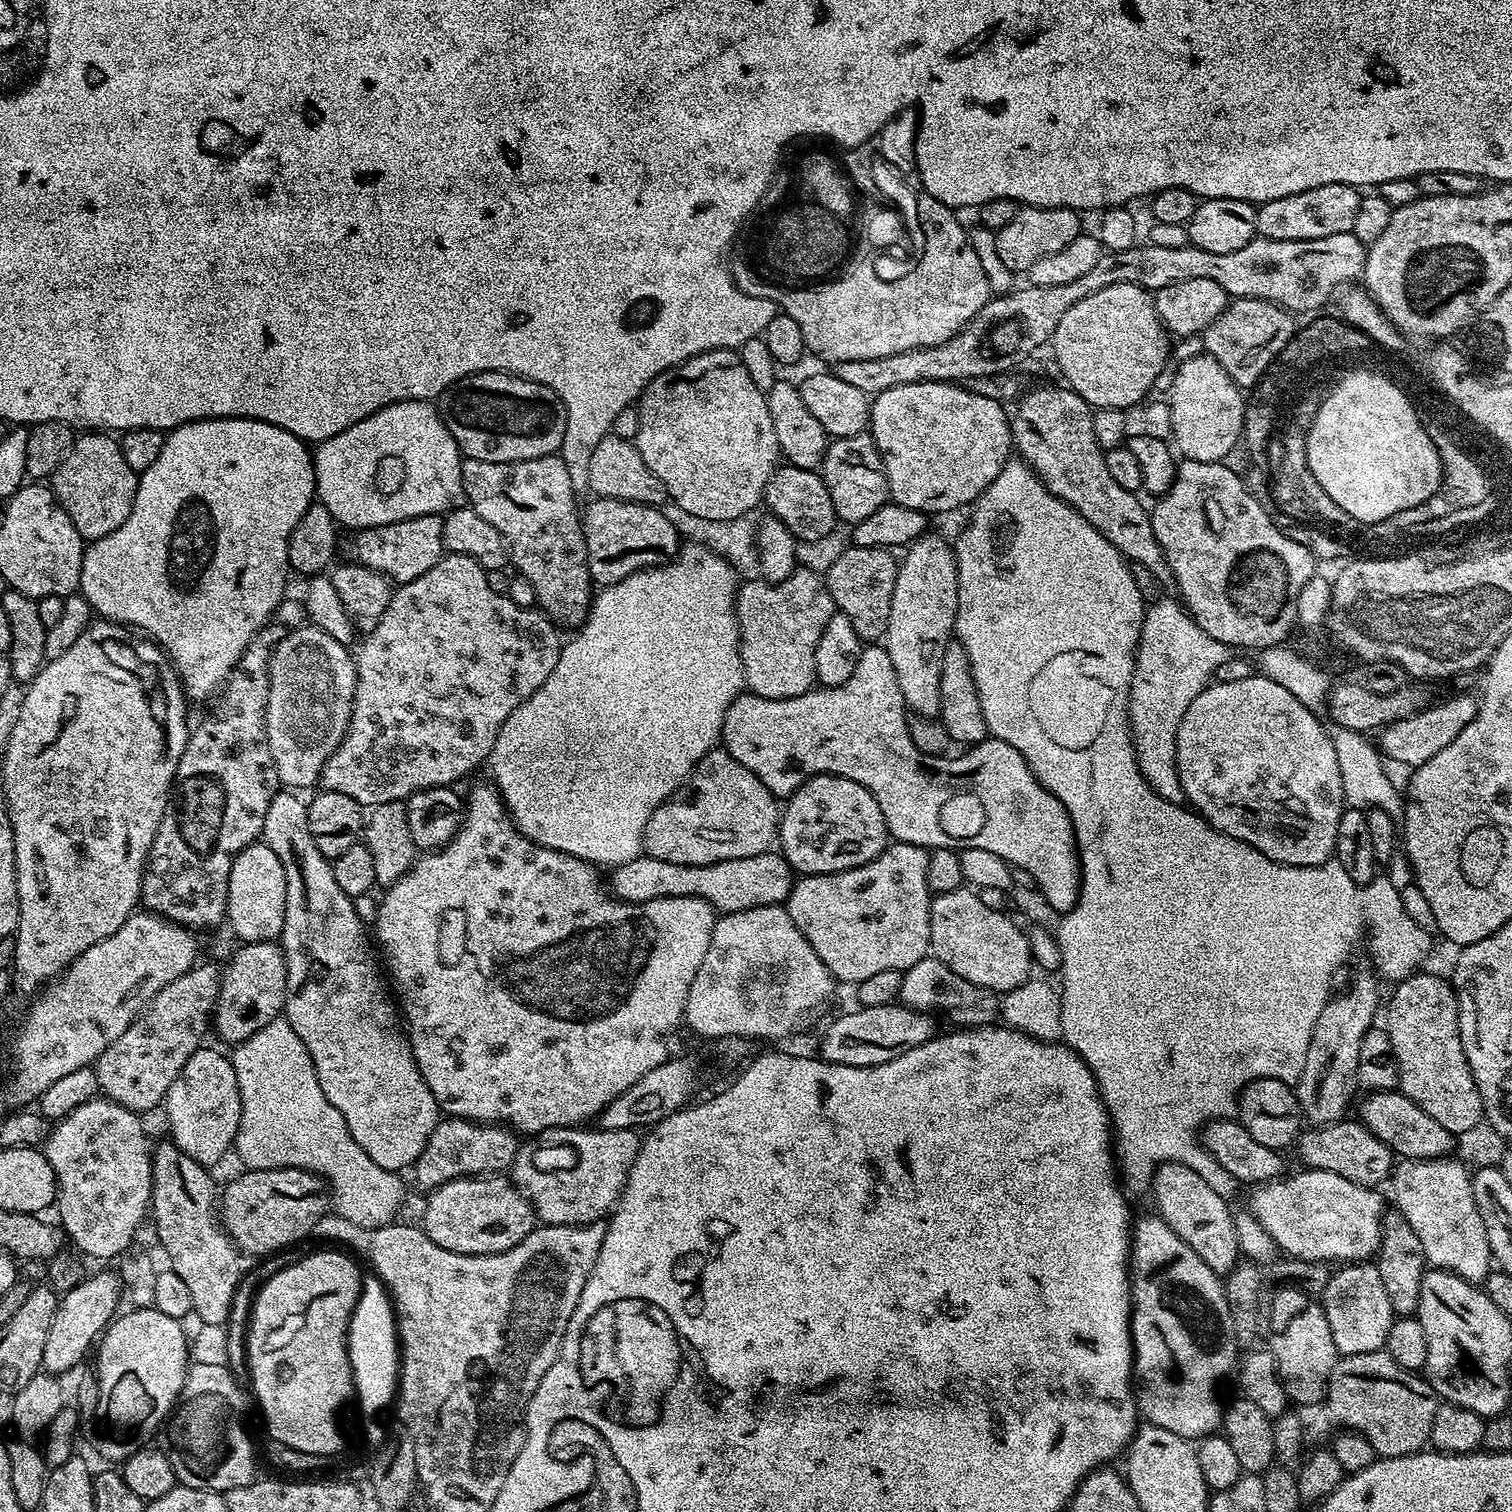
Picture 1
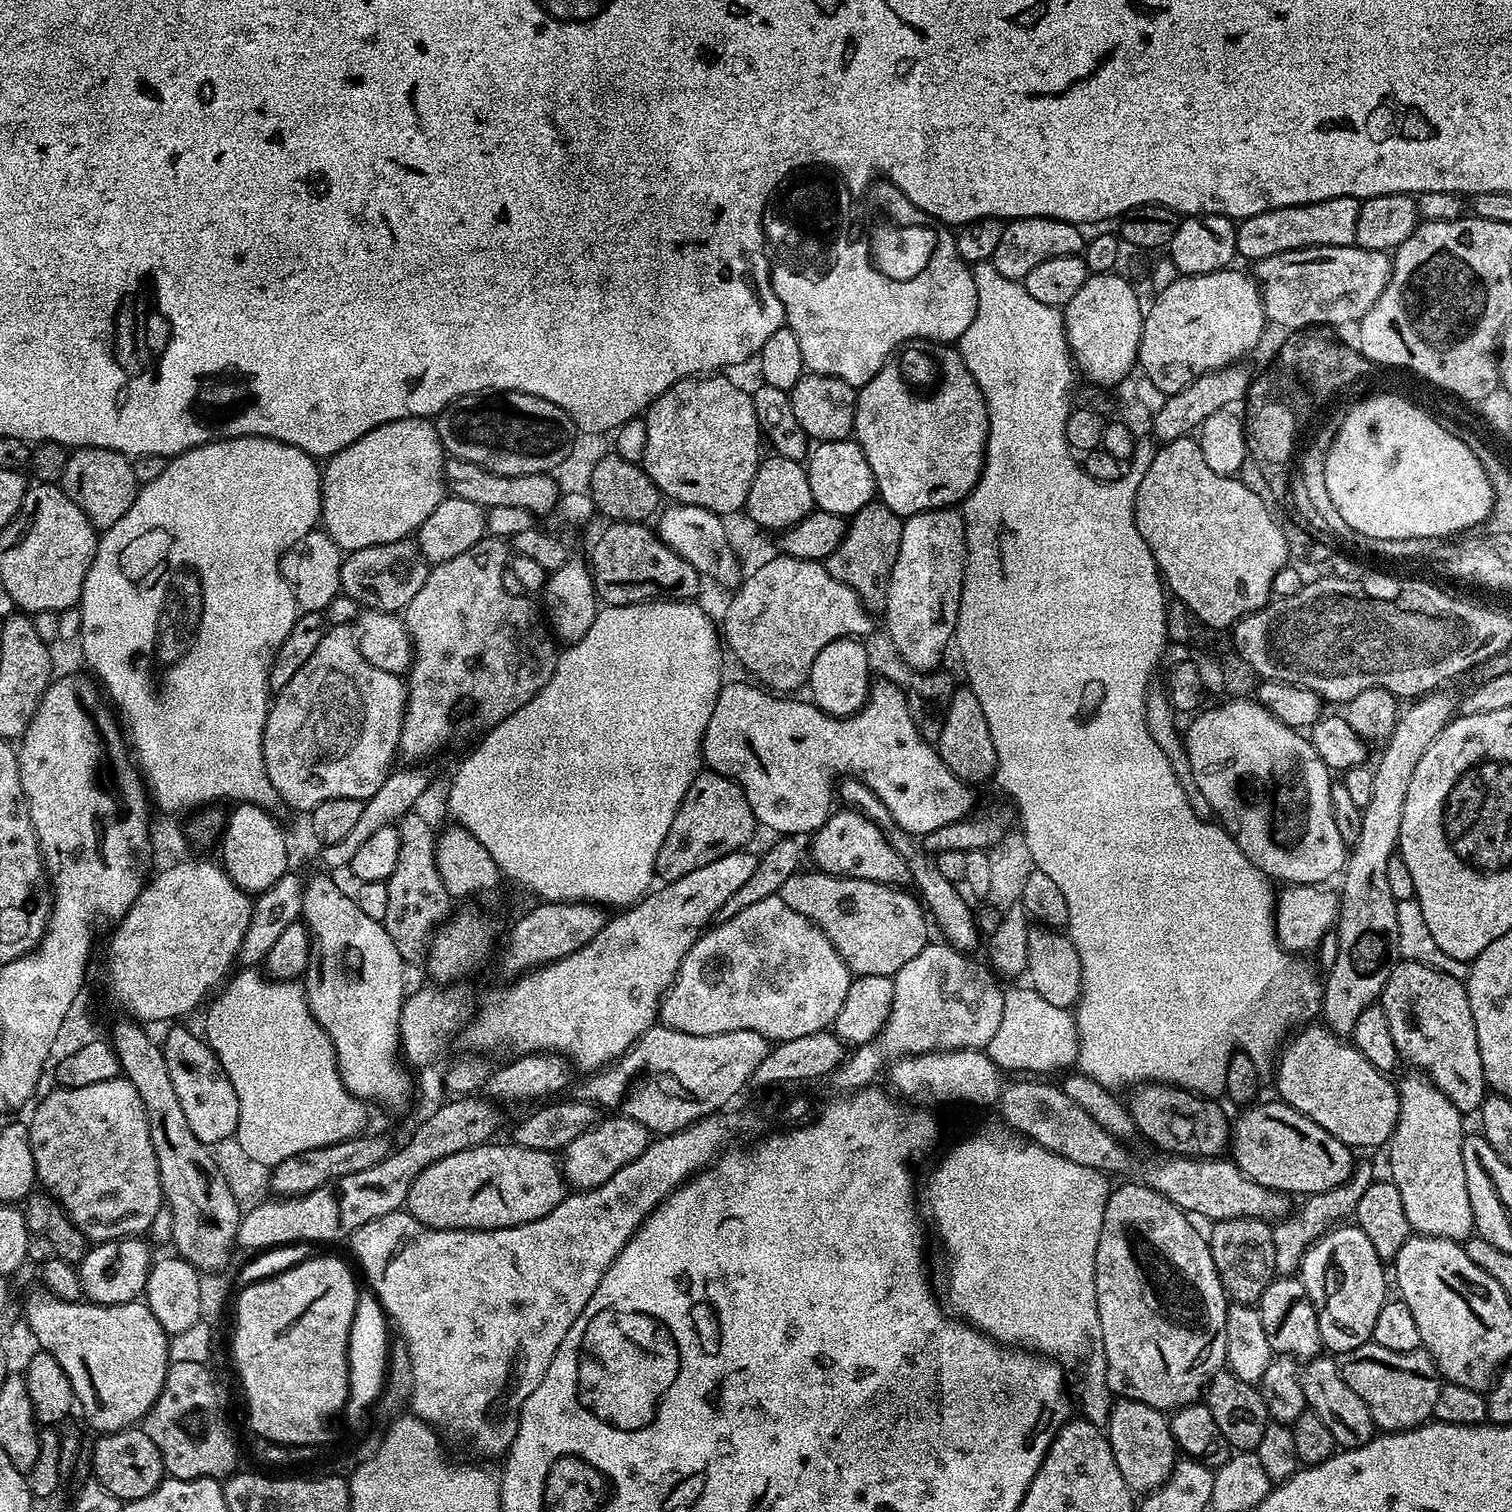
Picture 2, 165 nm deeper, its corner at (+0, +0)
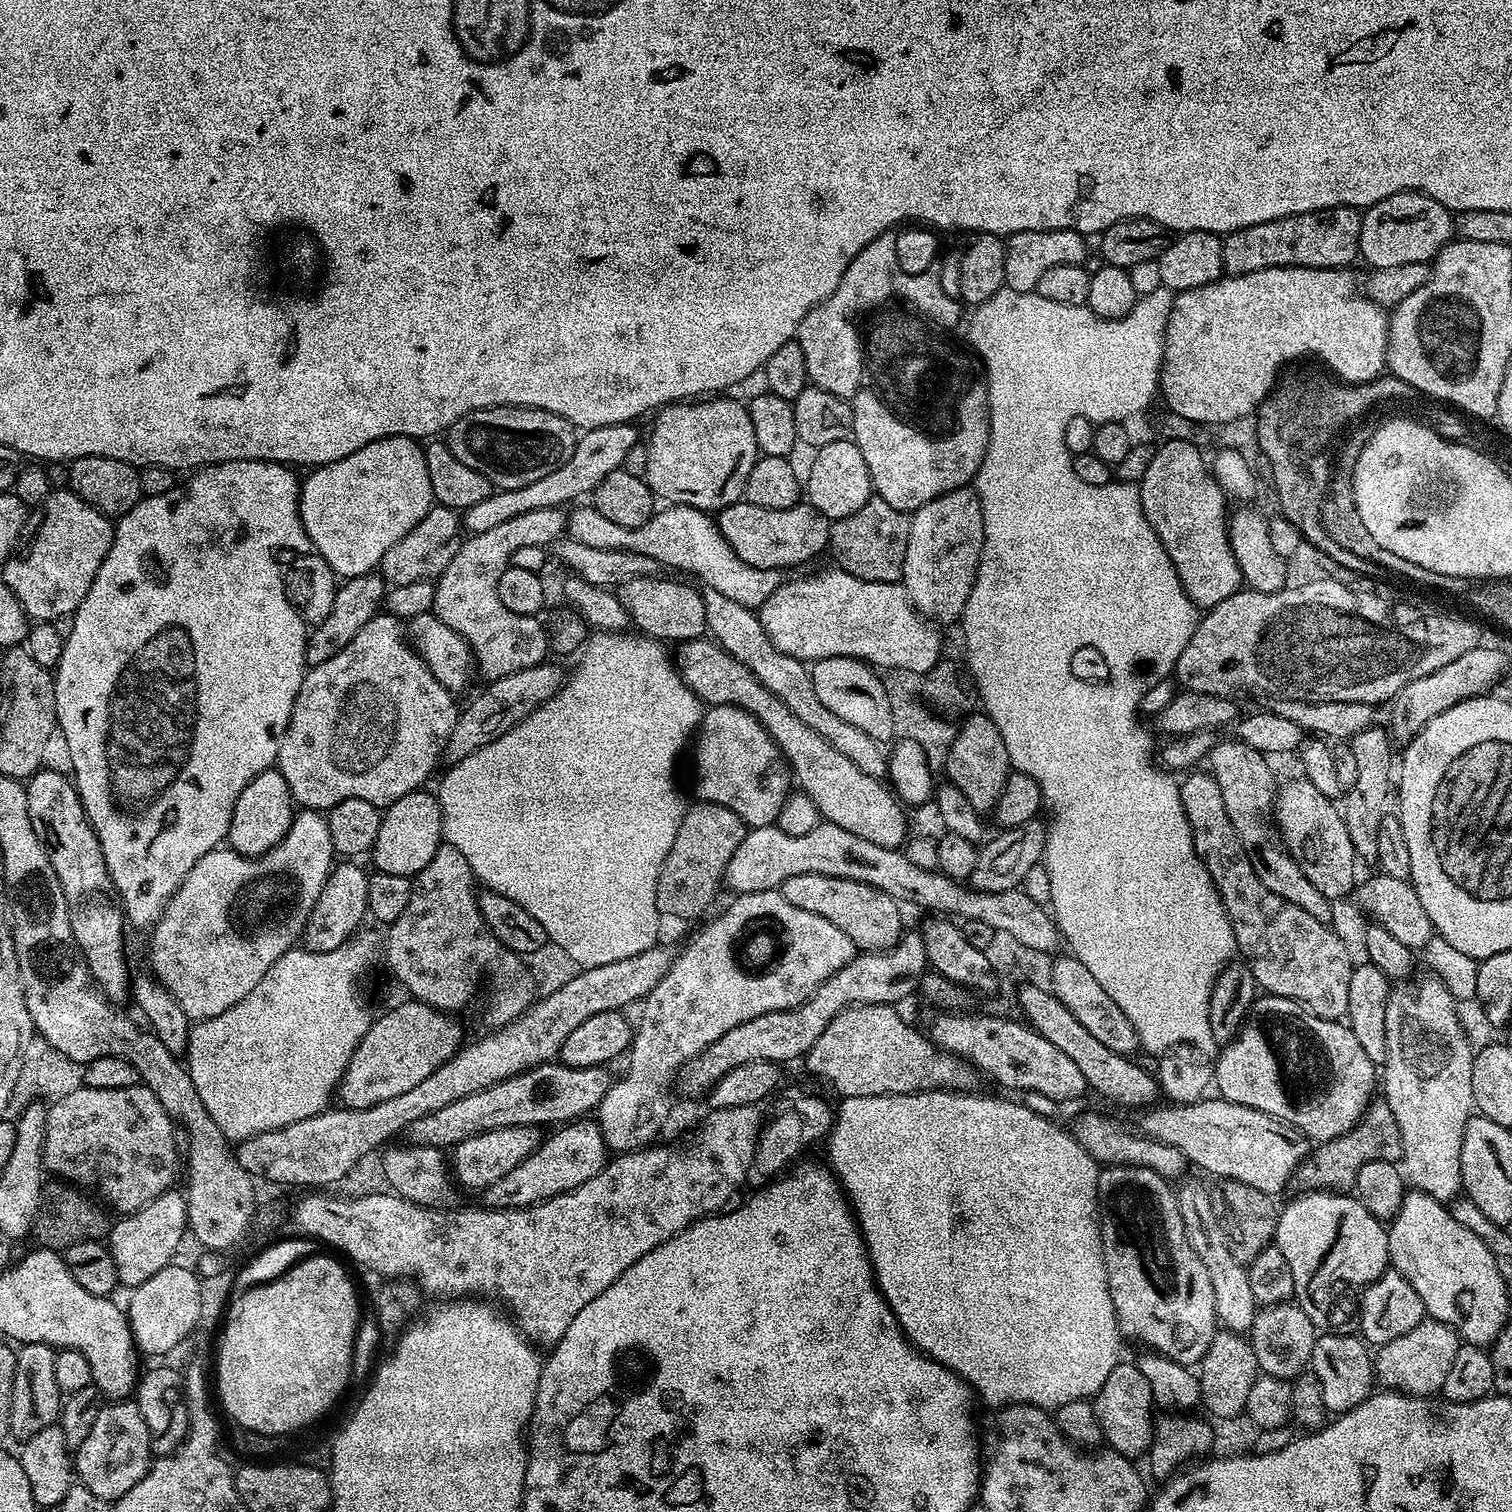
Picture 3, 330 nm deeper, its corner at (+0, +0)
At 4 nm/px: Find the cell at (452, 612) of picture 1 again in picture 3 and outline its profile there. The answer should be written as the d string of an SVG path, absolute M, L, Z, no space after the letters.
M563 507L530 510L528 514L518 514L518 518L501 522L499 526L494 526L494 530L469 535L461 543L454 558L450 558L450 566L446 566L444 573L435 581L432 611L443 624L450 626L450 630L462 634L462 638L472 648L475 667L479 675L481 672L485 676L485 681L494 681L506 674L518 674L518 670L545 663L547 656L544 655L549 655L550 652L550 636L545 625L543 628L536 616L514 614L514 610L506 610L506 606L502 606L502 601L498 598L498 578L502 578L502 570L509 568L514 550L522 550L522 546L544 548L561 539L568 527L568 517L569 513Z

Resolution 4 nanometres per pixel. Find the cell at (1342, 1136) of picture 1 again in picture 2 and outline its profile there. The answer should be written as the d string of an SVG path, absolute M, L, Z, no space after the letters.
M1279 1098L1268 1100L1265 1104L1260 1103L1256 1102L1245 1107L1241 1111L1244 1113L1237 1120L1235 1117L1234 1123L1231 1125L1230 1159L1233 1164L1240 1167L1242 1174L1246 1174L1254 1182L1258 1182L1260 1186L1266 1186L1275 1192L1285 1194L1325 1192L1352 1177L1353 1149L1338 1142L1338 1138L1334 1138L1334 1134L1326 1134L1326 1130L1322 1130L1322 1126L1318 1126L1318 1122L1306 1118L1306 1114L1294 1110Z

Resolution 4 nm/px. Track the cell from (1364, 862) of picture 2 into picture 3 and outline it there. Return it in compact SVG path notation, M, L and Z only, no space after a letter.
M1481 646L1462 654L1462 658L1442 666L1442 670L1434 670L1434 674L1426 674L1426 678L1414 678L1398 694L1392 697L1392 728L1390 735L1397 745L1406 746L1421 732L1438 714L1442 714L1450 706L1471 696L1482 696L1493 691L1492 688L1508 672L1508 656L1500 648Z

